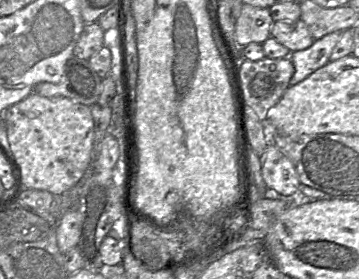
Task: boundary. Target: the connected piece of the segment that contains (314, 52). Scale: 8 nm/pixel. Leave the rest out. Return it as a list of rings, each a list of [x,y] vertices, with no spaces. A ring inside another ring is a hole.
[[[332,32],[317,39],[307,49],[291,51],[289,58],[294,65],[294,74],[290,86],[303,81],[313,72],[326,65],[333,48],[341,38],[342,32]]]

